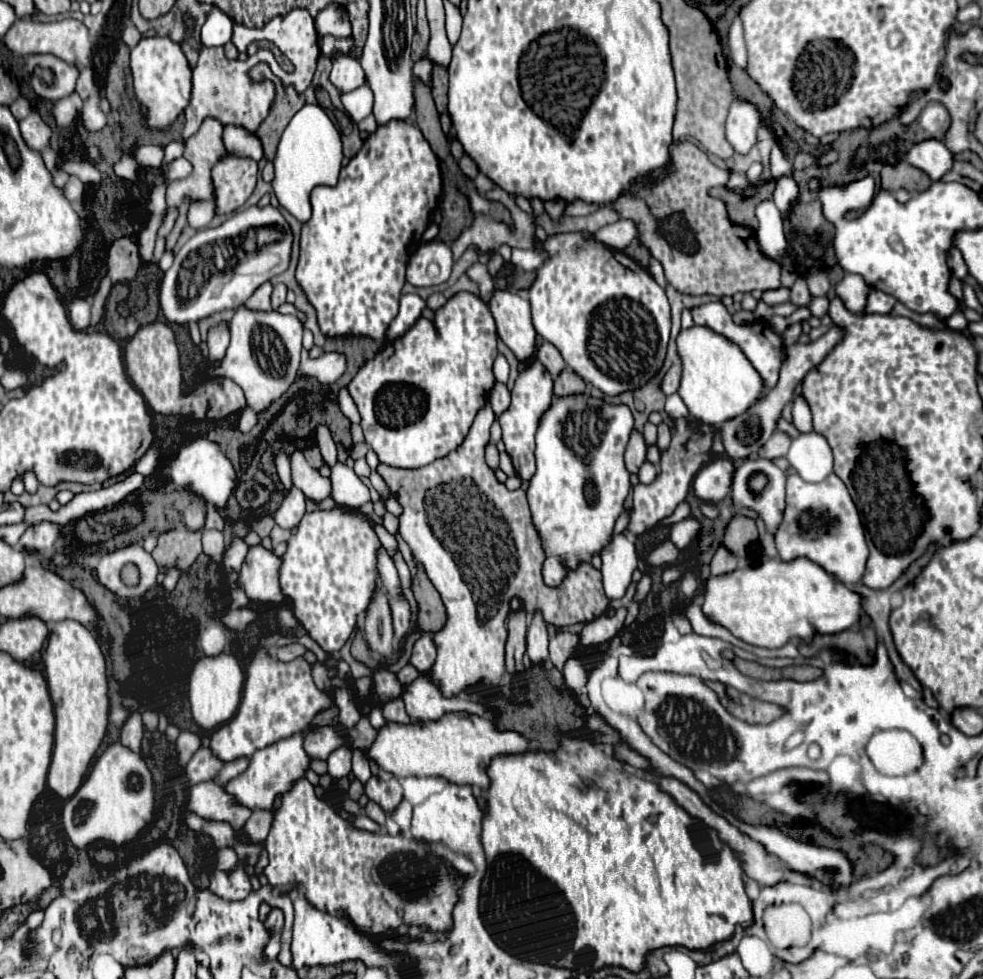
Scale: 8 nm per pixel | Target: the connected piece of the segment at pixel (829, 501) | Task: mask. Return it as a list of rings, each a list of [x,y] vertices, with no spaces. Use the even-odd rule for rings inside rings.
[[[799,474],[787,478],[787,508],[783,522],[777,528],[775,544],[781,560],[805,556],[845,586],[853,586],[863,578],[869,556],[857,506],[853,504],[847,486],[835,474],[829,474],[817,484],[805,482]],[[805,516],[811,516],[813,520],[805,520]]]

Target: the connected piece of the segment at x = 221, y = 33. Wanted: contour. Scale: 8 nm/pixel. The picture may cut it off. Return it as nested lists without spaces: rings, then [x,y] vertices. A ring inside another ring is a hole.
[[[213,6],[207,22],[201,28],[201,42],[203,46],[223,46],[231,40],[233,20],[217,6]]]

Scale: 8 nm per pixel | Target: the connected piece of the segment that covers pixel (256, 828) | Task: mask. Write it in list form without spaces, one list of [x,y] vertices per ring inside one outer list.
[[[253,812],[253,816],[243,826],[243,830],[251,838],[251,842],[257,844],[257,842],[263,842],[263,838],[267,838],[271,822],[273,822],[273,814],[271,812]]]

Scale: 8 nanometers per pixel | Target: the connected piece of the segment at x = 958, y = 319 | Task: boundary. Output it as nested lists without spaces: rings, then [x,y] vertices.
[[[955,312],[955,314],[951,314],[949,318],[943,318],[943,324],[947,326],[947,328],[951,328],[951,330],[965,330],[967,328],[967,318],[963,316],[963,312]]]

